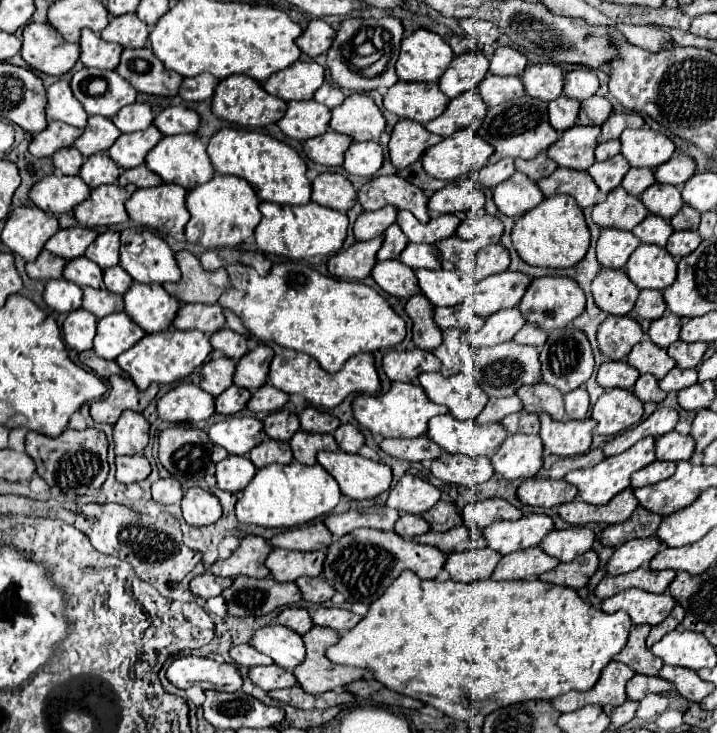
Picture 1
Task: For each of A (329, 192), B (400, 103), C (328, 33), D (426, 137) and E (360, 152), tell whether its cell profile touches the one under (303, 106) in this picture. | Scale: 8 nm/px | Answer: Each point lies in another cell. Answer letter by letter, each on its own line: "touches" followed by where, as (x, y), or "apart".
A: apart
B: apart
C: apart
D: apart
E: apart

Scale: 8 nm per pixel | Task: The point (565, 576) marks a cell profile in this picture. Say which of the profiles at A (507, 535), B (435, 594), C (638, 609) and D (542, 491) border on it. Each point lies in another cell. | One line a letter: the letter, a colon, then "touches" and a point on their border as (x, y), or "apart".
A: apart
B: touches (557, 584)
C: apart
D: apart

